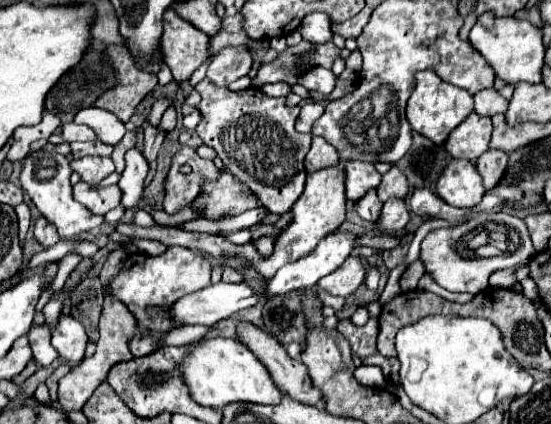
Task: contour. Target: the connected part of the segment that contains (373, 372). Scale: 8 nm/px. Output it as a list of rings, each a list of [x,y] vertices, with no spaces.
[[[360,366],[360,368],[356,368],[354,376],[364,386],[382,388],[386,384],[386,378],[384,378],[384,374],[382,374],[382,370],[378,366]]]

